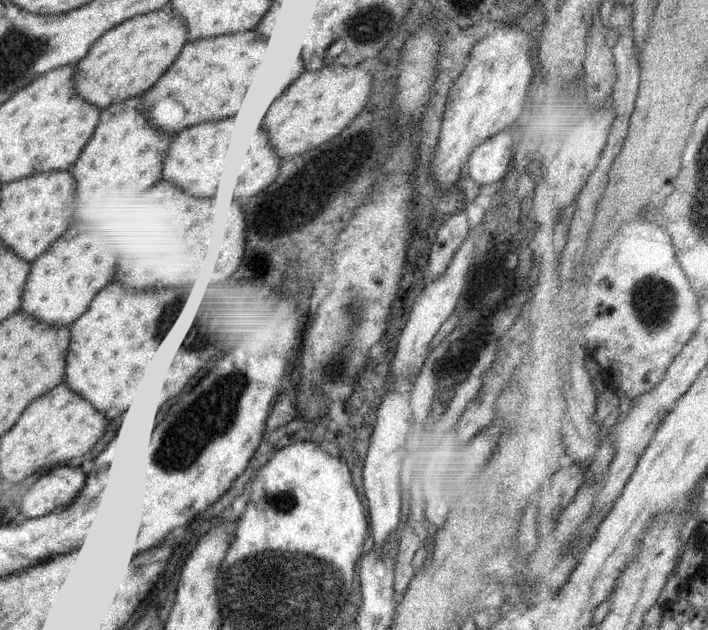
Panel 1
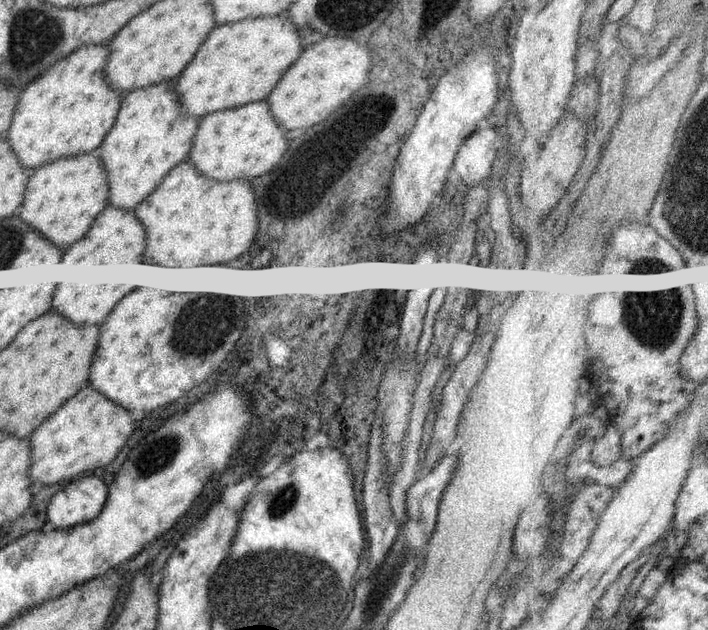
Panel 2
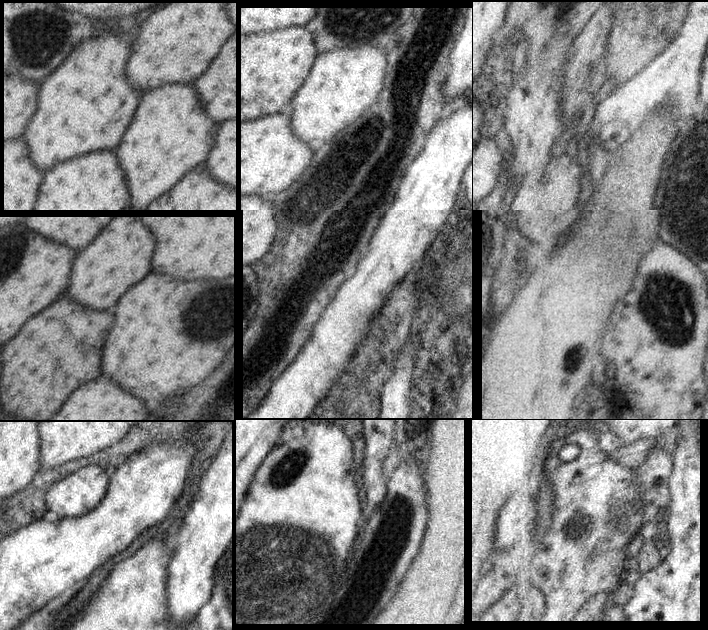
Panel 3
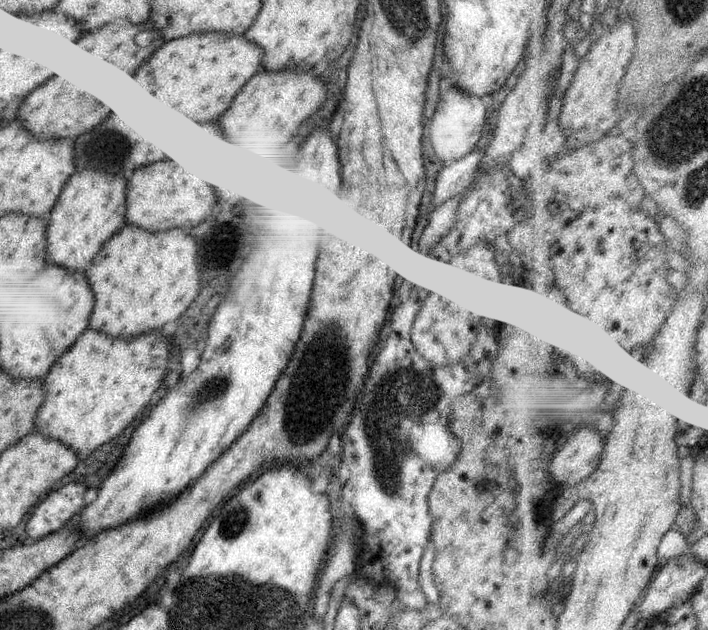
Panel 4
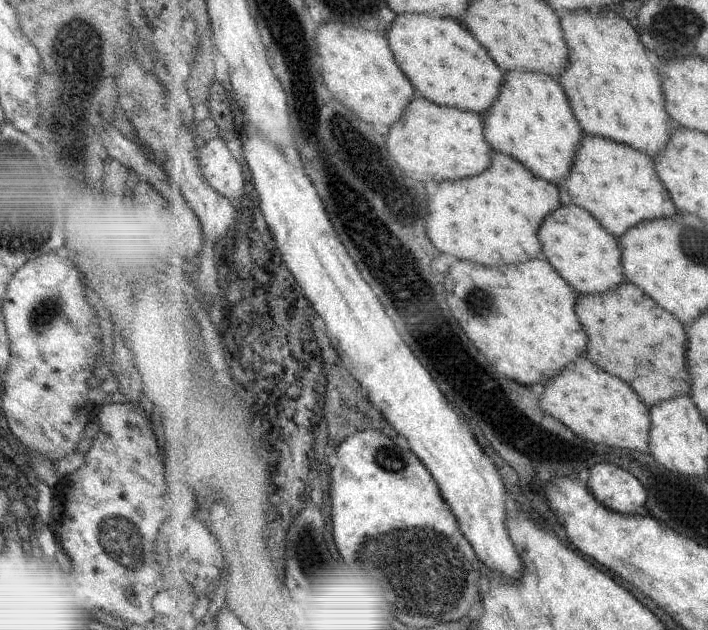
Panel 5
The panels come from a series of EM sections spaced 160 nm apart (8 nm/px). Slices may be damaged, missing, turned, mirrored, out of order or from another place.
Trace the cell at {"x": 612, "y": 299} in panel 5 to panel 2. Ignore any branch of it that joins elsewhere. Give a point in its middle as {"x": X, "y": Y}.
{"x": 49, "y": 360}

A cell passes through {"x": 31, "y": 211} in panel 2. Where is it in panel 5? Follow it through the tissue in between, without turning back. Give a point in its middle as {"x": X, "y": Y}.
{"x": 618, "y": 184}

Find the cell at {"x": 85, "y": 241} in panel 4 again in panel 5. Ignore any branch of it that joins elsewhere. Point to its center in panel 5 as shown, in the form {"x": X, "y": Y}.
{"x": 533, "y": 122}

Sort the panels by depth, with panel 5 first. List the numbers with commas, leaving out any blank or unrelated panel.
5, 3, 2, 1, 4

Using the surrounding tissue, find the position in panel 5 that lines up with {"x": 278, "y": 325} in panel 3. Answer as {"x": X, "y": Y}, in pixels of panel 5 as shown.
{"x": 435, "y": 328}

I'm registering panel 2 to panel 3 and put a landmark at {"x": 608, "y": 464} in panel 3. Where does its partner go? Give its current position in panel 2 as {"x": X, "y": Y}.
{"x": 616, "y": 483}

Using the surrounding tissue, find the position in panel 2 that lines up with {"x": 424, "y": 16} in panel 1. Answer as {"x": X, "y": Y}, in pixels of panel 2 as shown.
{"x": 405, "y": 0}

